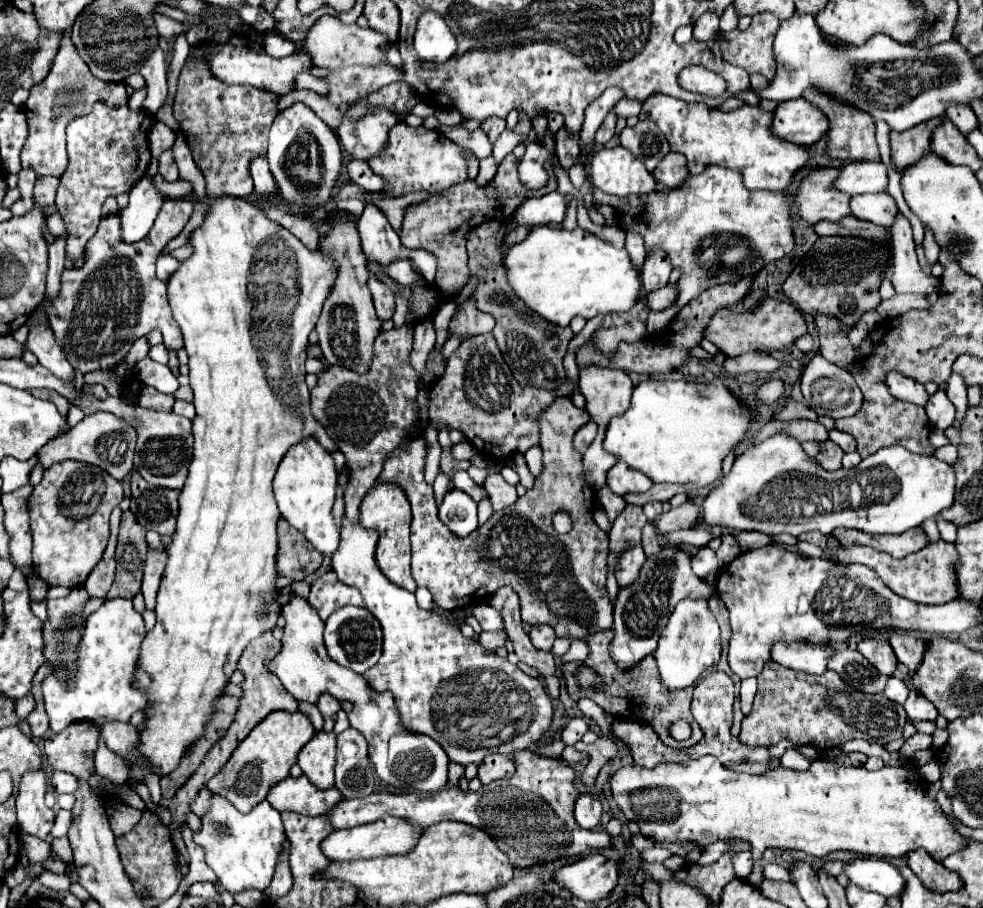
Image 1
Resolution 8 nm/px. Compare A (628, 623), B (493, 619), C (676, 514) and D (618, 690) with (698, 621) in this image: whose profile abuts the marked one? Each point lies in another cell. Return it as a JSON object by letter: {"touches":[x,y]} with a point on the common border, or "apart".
{"A":{"touches":[671,614]},"B":"apart","C":"apart","D":{"touches":[660,678]}}

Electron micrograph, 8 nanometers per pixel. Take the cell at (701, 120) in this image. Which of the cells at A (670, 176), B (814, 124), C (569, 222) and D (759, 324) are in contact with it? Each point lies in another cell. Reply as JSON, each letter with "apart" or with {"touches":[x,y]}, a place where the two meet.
{"A":{"touches":[685,157]},"B":{"touches":[782,139]},"C":"apart","D":"apart"}

